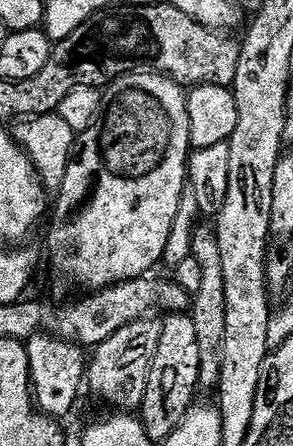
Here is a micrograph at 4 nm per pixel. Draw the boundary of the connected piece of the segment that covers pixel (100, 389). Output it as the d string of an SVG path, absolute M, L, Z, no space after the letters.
M143 317L117 330L113 337L98 345L90 357L85 382L88 388L107 403L119 410L138 409L147 389L148 372L156 356L157 345L161 338L162 321L156 317Z

